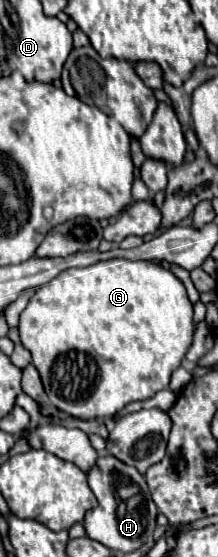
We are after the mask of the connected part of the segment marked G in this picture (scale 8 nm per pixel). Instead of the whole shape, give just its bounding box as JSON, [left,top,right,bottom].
[20,259,194,419]

